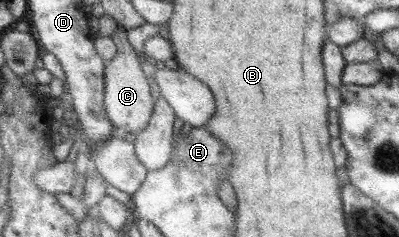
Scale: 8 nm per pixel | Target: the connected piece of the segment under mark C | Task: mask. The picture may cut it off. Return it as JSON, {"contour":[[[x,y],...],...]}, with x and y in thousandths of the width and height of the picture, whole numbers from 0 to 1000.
{"contour":[[[291,122],[278,143],[291,224],[261,274],[261,460],[291,549],[341,565],[356,553],[381,485],[386,443],[373,392],[373,350],[358,304],[338,215],[316,165],[313,122]]]}

